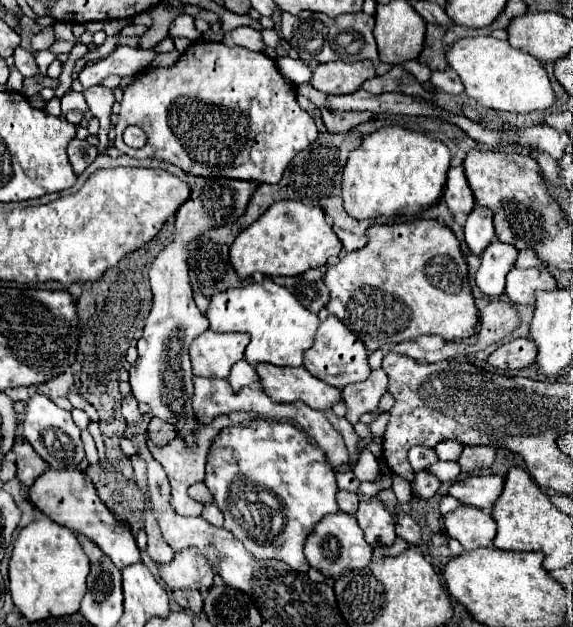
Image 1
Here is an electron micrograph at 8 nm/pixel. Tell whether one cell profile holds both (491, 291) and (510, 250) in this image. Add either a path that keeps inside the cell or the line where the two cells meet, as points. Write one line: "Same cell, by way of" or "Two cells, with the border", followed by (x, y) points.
Same cell, by way of (498, 271)

